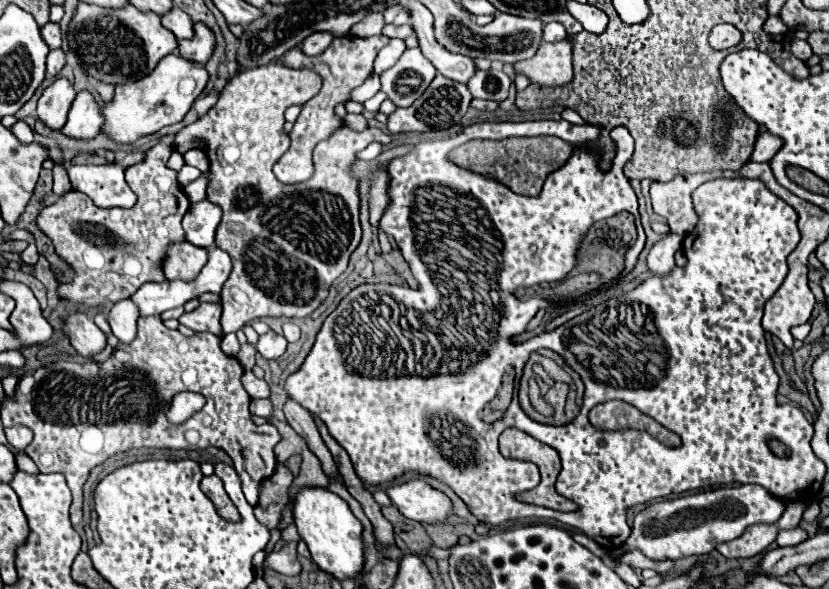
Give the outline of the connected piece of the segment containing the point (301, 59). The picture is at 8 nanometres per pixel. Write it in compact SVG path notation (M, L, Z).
M340 36L340 38L334 38L332 44L318 56L306 56L300 46L294 46L290 50L286 50L280 58L274 60L274 62L280 62L282 66L288 66L288 68L314 70L322 78L320 92L302 106L302 112L300 112L298 120L294 122L294 128L290 132L292 144L290 144L288 152L274 166L274 174L280 182L298 184L298 182L306 182L314 174L314 162L312 162L314 146L320 140L330 138L342 126L342 118L338 118L334 112L336 104L348 102L350 92L354 88L362 86L364 80L374 72L374 58L388 44L388 40L390 40L388 36L376 36L376 38L366 38L366 40L356 38L356 36Z

